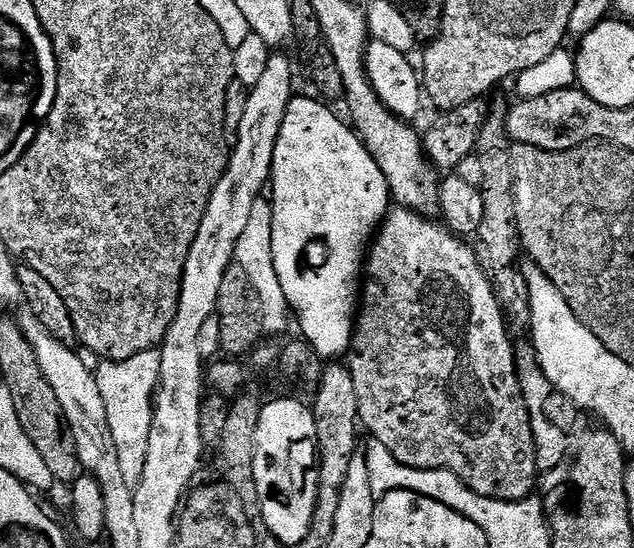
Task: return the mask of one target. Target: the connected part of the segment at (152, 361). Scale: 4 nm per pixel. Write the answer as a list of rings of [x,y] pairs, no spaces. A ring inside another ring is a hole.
[[[155,350],[145,352],[144,354],[136,354],[136,358],[128,358],[127,360],[103,360],[98,365],[96,375],[98,377],[98,385],[100,386],[100,395],[104,397],[104,406],[108,410],[108,427],[112,429],[112,442],[116,442],[116,454],[120,454],[120,471],[124,474],[124,482],[128,482],[128,486],[135,489],[143,477],[145,458],[148,455],[149,434],[153,428],[154,420],[155,392],[158,389],[161,378],[161,351]]]

